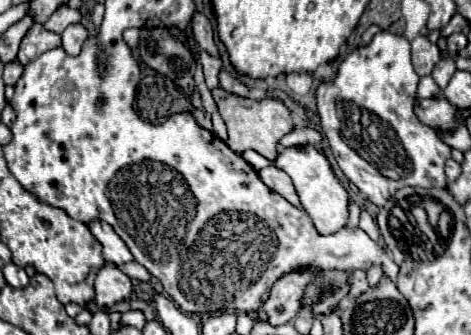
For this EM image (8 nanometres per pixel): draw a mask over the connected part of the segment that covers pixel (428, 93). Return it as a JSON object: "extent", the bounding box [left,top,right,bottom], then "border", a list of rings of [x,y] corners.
{"extent":[417,76,441,98],"border":[[[423,76],[419,80],[417,96],[419,98],[441,98],[441,88],[435,84],[435,80],[431,76]]]}

